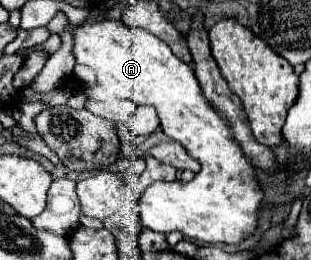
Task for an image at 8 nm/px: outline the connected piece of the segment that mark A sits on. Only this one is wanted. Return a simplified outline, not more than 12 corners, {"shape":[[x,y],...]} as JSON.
{"shape":[[121,19],[69,25],[77,63],[201,159],[143,225],[203,243],[257,227],[253,165],[193,67]]}

